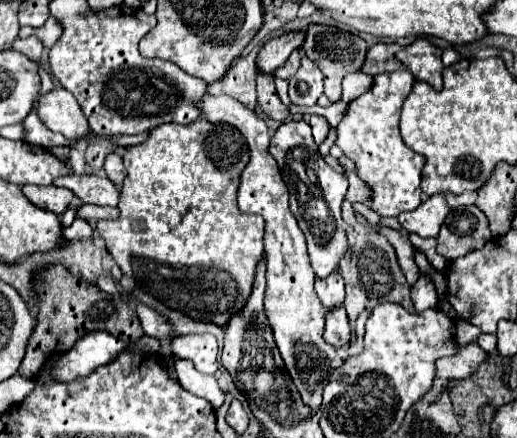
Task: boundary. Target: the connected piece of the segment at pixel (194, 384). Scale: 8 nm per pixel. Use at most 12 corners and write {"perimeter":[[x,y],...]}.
{"perimeter":[[176,361],[178,381],[186,391],[224,403],[222,389],[212,375],[196,371],[192,361]]}

